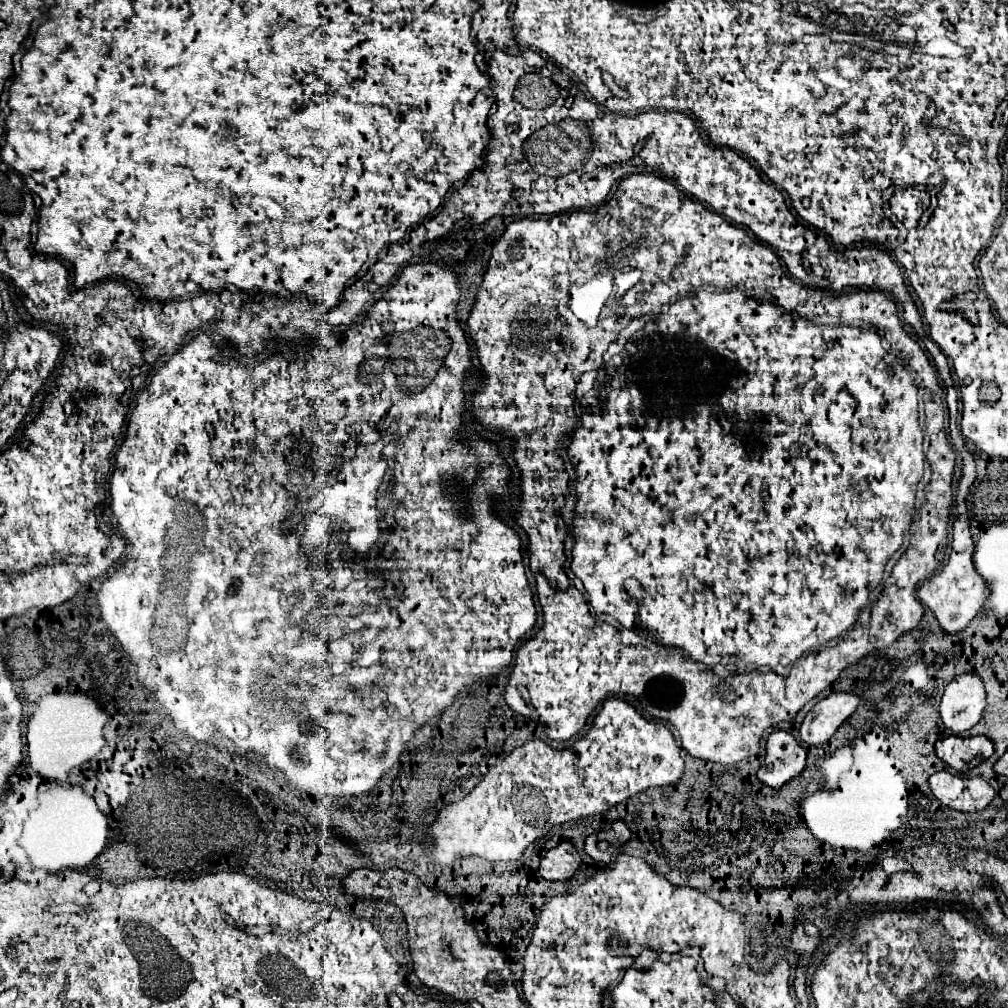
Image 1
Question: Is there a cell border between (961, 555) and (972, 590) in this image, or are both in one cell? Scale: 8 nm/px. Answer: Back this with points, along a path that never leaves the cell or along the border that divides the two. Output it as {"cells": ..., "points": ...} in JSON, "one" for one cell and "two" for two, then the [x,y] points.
{"cells":"one","points":[[979,586]]}

